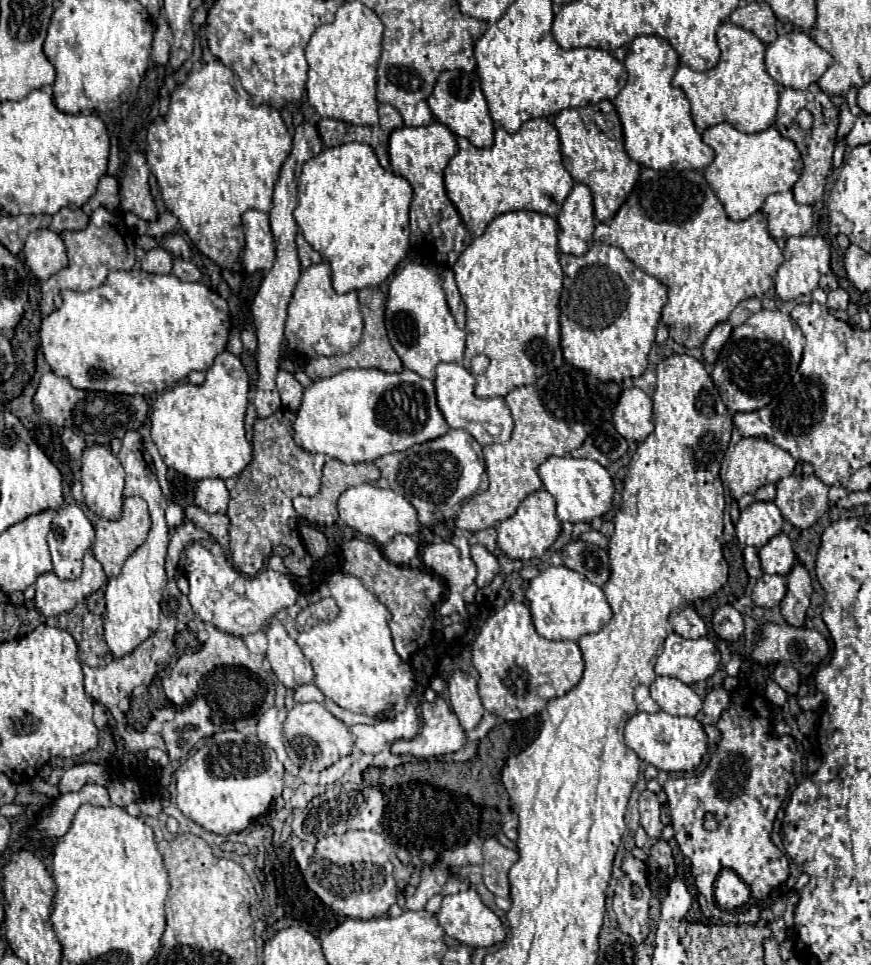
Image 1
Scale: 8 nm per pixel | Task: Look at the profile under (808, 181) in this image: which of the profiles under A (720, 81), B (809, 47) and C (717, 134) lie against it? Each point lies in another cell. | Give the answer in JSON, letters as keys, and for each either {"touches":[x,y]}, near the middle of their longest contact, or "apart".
{"A":{"touches":[777,106]},"B":{"touches":[798,88]},"C":{"touches":[796,149]}}

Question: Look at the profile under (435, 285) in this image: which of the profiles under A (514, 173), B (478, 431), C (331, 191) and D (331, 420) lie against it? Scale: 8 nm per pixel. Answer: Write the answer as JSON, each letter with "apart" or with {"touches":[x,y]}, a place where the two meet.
{"A":"apart","B":{"touches":[453,362]},"C":{"touches":[396,270]},"D":{"touches":[418,374]}}

